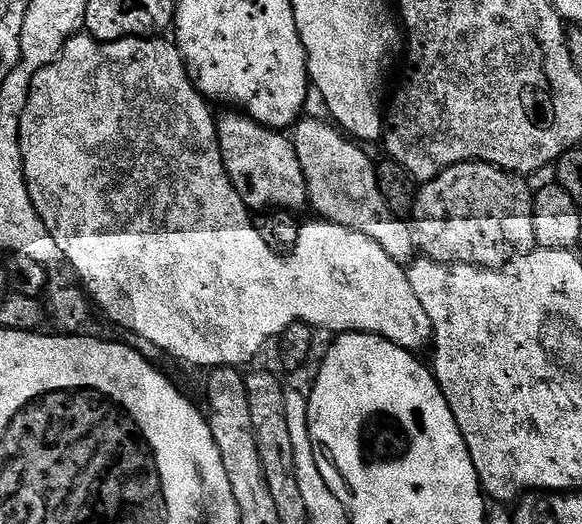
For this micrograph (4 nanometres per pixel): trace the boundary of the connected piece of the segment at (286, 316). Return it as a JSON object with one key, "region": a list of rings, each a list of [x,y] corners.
{"region":[[[85,33],[74,35],[62,47],[62,52],[44,69],[40,69],[40,73],[36,73],[28,93],[28,105],[24,105],[18,140],[32,205],[36,205],[36,213],[44,221],[56,245],[60,245],[63,260],[68,267],[70,263],[69,270],[80,280],[93,306],[97,310],[99,307],[112,322],[135,331],[137,338],[146,338],[151,348],[159,347],[174,359],[183,359],[194,367],[206,367],[205,369],[241,368],[242,363],[252,362],[261,353],[262,346],[270,338],[271,342],[293,323],[307,323],[319,332],[383,335],[405,351],[422,353],[425,347],[427,350],[434,337],[432,321],[428,321],[428,313],[424,313],[420,297],[412,293],[407,268],[392,261],[392,257],[388,257],[388,253],[384,253],[384,249],[380,249],[380,245],[376,245],[372,237],[364,237],[364,233],[356,233],[356,229],[336,225],[329,219],[314,217],[311,223],[301,224],[296,243],[288,253],[281,255],[264,243],[257,232],[250,208],[244,205],[226,172],[226,163],[218,144],[215,112],[210,112],[211,104],[206,96],[194,88],[177,46],[167,39],[135,37],[102,43]]]}

